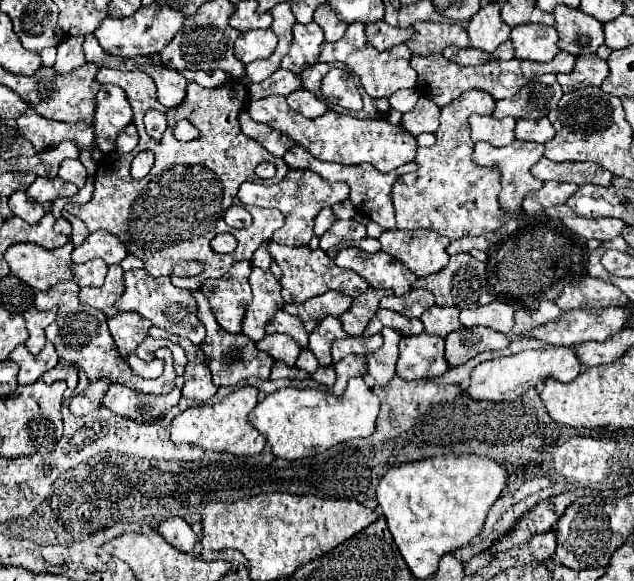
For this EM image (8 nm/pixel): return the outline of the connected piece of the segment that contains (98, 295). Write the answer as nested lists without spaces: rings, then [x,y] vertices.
[[[116,264],[110,266],[106,282],[100,288],[82,288],[80,290],[80,302],[102,310],[106,316],[114,316],[118,314],[116,308],[116,300],[122,296],[124,292],[124,270]]]

